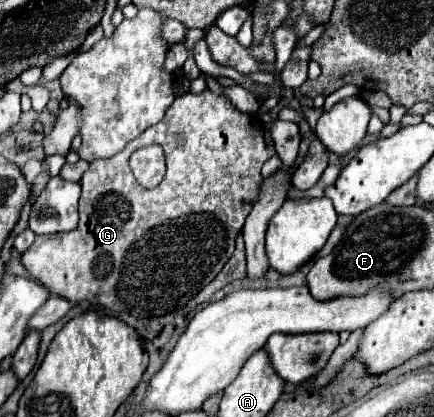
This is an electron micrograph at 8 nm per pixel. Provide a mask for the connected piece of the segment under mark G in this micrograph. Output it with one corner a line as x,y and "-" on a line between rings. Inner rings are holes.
205,89
203,93
185,93
181,97
177,97
173,101
173,105
167,109
163,121
159,121
155,127
149,127
141,137
133,139
123,153
117,153
115,157
109,157
109,159
97,159
89,165
87,173
83,175
81,179
81,185
83,185
83,195
79,199
79,225
77,229
69,231
69,233
61,233
61,235
41,235
35,239
35,243
31,245
29,251
25,251
21,255
21,261
23,265
27,267
27,271
31,273
33,279
39,279
51,293
63,297
63,299
69,299
69,301
89,301
89,303
95,303
95,305
103,305
111,311
123,311
123,309
129,309
135,317
157,317
157,315
167,315
179,307
183,307
189,299
193,299
197,293
199,293
199,279
201,279
201,289
211,283
215,279
215,275
223,269
223,265
231,259
233,251
235,251
235,237
241,233
243,229
243,223
255,203
255,199
259,197
259,191
261,191
261,183
263,183
263,177
261,177
261,167
267,159
271,159
275,155
275,147
273,145
265,145
265,139
263,139
263,125
259,119
253,119
253,115
249,113
241,113
231,101
229,97
225,95
217,95
217,93
211,93
209,89
-
165,119
173,119
173,131
169,127
169,123
-
151,143
157,143
165,149
165,159
167,159
167,175
165,179
161,181
161,185
157,185
155,189
145,189
137,183
137,179
133,179
133,173
131,173
131,167
129,167
129,157
135,149
139,147
145,147
145,145
151,145

